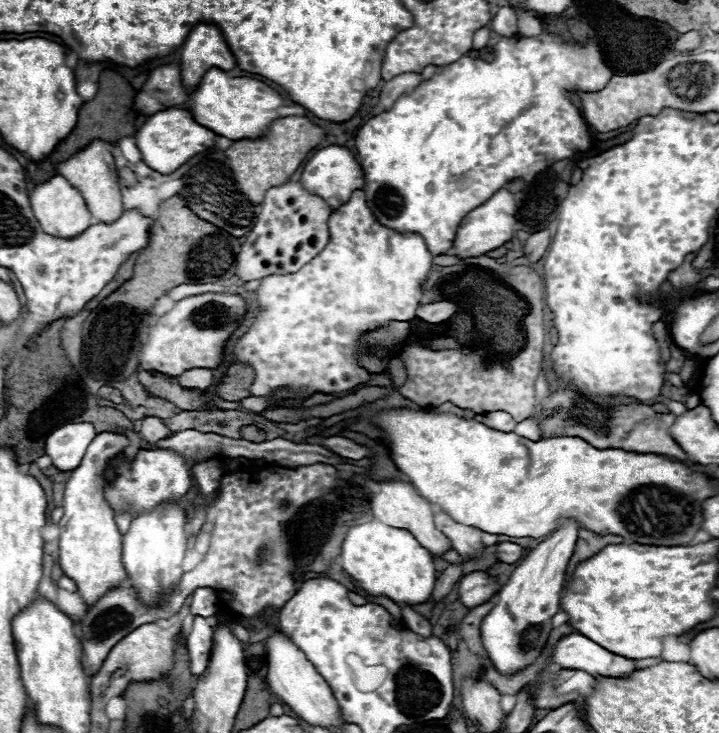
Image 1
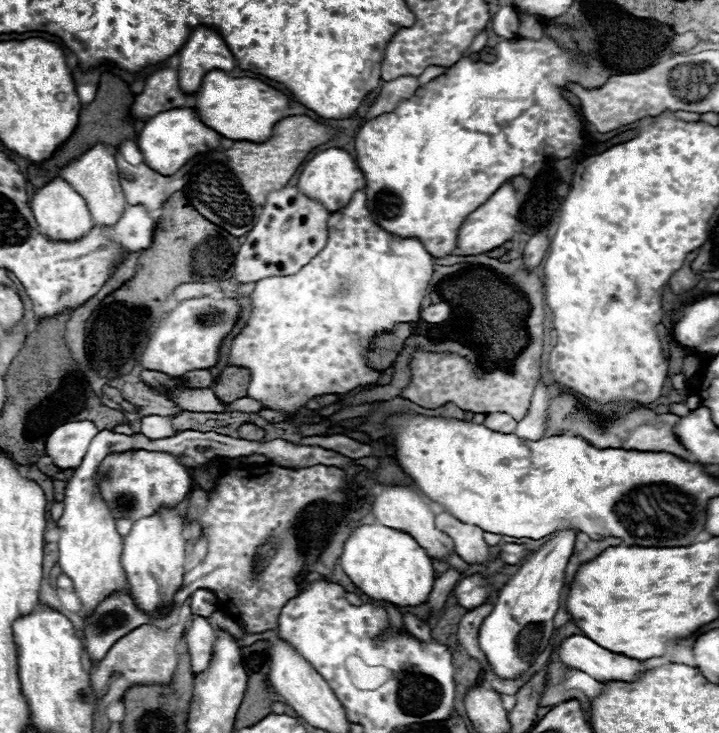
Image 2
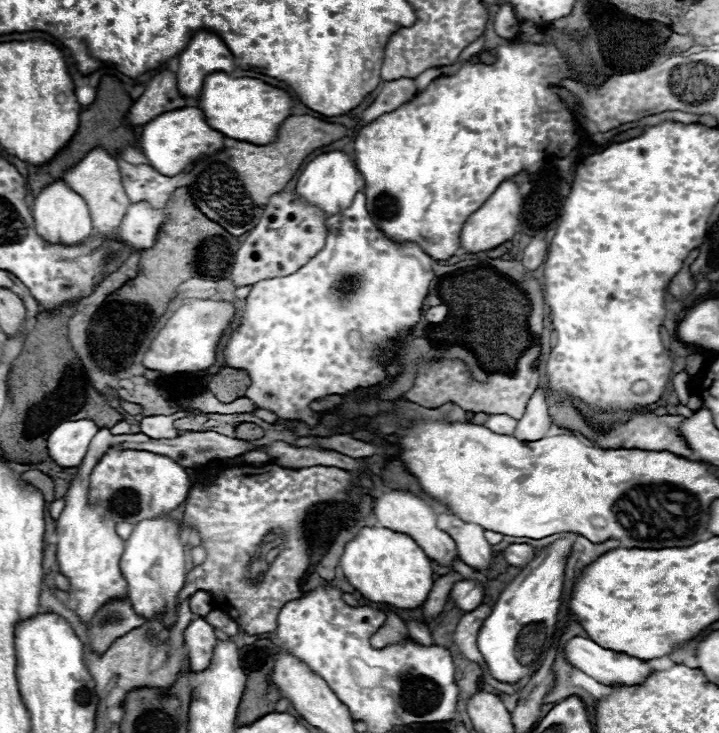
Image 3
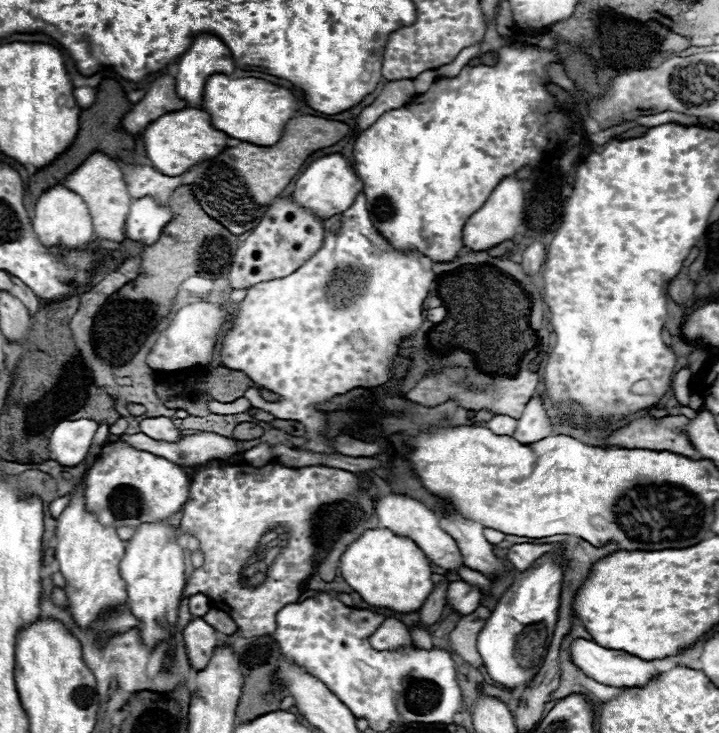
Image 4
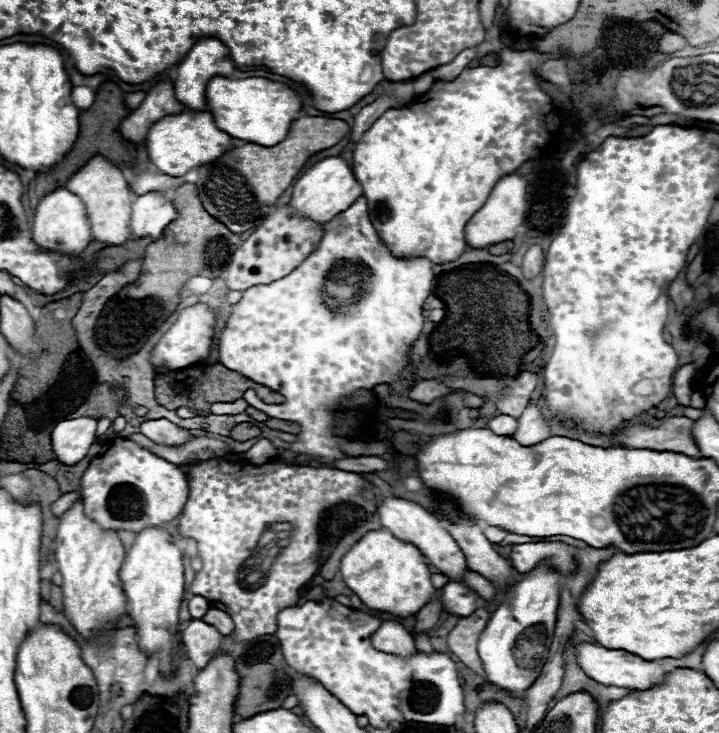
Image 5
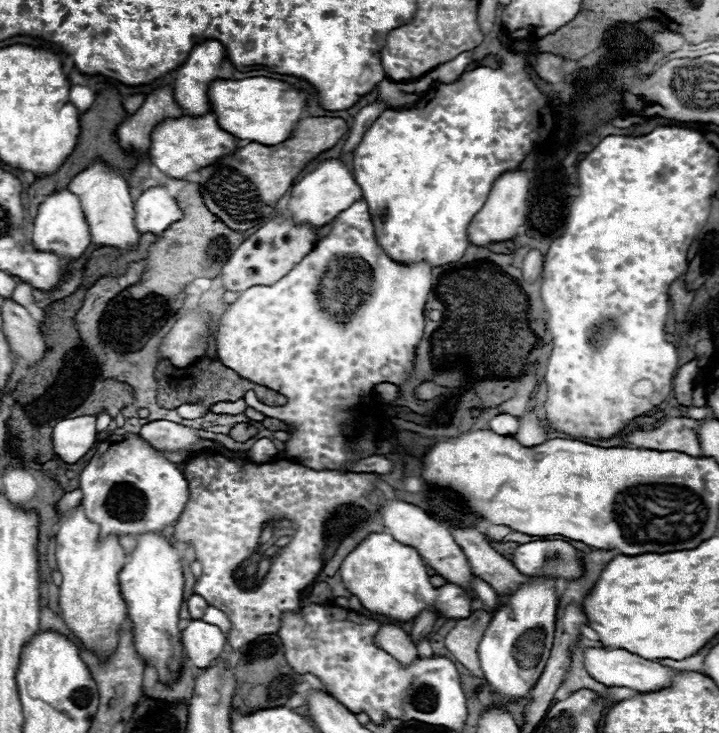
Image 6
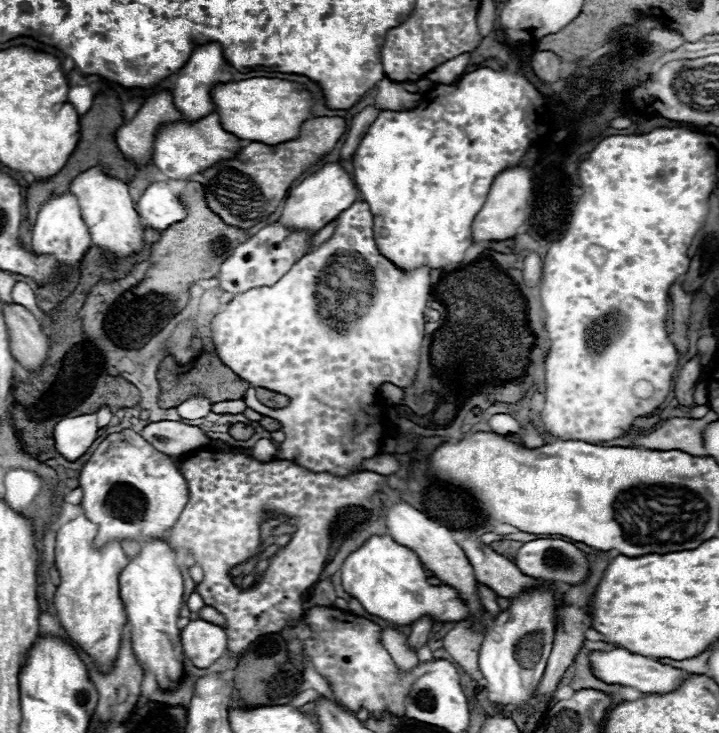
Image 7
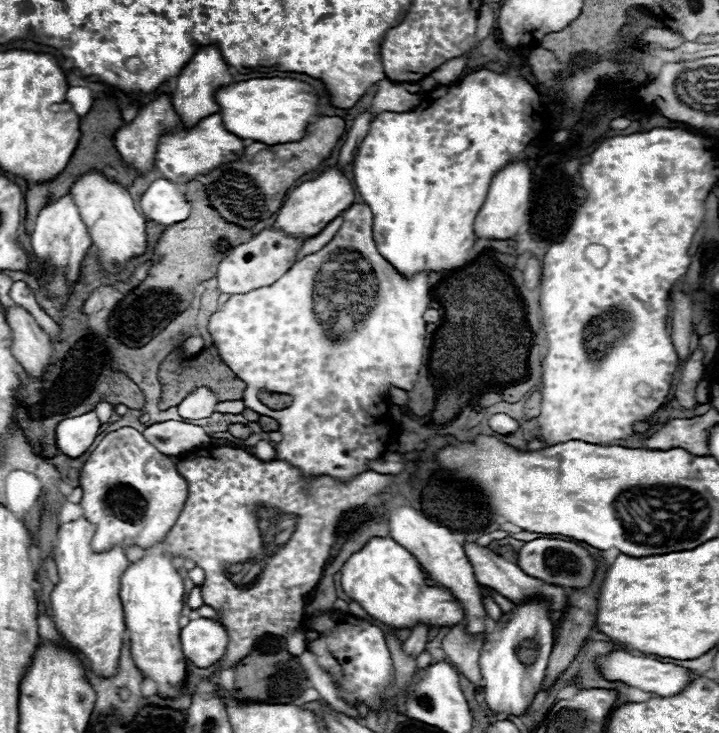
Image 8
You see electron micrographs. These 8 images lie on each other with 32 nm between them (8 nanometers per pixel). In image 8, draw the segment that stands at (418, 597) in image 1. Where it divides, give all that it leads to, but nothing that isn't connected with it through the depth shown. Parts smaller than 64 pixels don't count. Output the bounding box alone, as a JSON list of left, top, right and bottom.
[340,536,464,628]

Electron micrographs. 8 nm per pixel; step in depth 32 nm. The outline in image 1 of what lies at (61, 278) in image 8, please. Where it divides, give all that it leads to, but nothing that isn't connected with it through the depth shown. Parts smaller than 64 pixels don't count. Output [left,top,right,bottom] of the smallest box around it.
[30,174,92,238]

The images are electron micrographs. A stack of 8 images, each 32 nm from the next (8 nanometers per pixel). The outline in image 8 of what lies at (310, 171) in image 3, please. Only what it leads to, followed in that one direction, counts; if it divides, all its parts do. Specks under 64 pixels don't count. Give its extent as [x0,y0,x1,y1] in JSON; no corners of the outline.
[276,166,354,238]

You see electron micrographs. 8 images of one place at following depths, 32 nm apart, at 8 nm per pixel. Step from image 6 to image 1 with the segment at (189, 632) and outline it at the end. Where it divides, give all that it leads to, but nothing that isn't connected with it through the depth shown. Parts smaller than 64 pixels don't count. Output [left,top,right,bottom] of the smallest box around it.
[186,616,214,676]

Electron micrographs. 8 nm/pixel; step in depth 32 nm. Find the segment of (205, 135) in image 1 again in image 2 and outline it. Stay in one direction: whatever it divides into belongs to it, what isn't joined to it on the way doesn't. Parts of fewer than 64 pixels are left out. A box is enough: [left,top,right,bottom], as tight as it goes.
[136,108,220,176]

